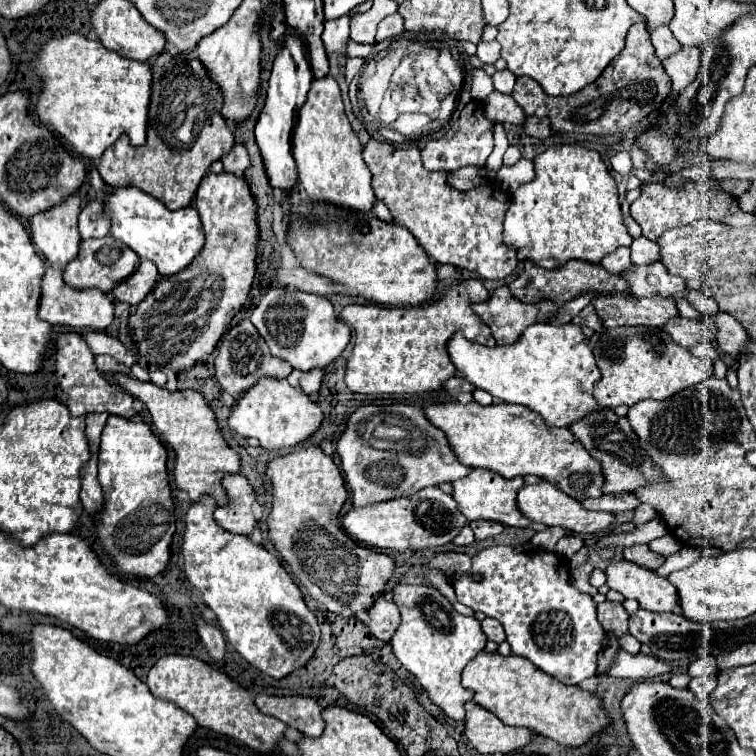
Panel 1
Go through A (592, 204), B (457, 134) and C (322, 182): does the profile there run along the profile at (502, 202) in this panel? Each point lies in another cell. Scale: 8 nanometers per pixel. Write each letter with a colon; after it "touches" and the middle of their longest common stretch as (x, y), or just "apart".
A: touches (503, 227)
B: touches (424, 165)
C: touches (370, 171)

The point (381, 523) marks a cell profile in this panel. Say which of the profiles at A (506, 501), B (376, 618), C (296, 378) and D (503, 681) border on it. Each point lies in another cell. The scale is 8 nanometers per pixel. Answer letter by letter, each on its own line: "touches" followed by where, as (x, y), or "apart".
A: touches (458, 508)
B: apart
C: apart
D: apart

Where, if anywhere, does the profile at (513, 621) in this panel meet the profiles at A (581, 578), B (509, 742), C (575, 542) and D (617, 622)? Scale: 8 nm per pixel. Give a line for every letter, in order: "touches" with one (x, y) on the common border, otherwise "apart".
A: touches (576, 587)
B: apart
C: touches (560, 556)
D: touches (599, 620)

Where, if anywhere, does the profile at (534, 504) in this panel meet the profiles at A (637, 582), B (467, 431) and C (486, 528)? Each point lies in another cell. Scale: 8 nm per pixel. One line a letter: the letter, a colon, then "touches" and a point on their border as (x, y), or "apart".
A: apart
B: touches (560, 488)
C: apart

